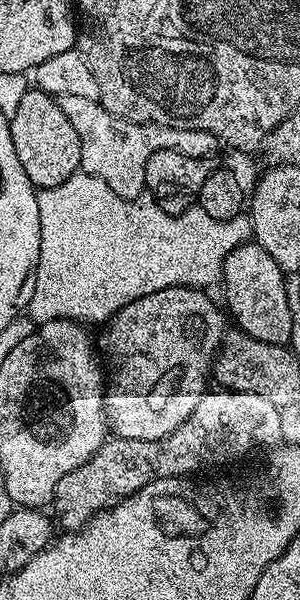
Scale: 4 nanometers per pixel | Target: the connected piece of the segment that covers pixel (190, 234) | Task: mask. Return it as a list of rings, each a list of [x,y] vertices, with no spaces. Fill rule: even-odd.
[[[82,170],[62,181],[62,185],[37,190],[36,196],[40,218],[40,260],[26,308],[36,325],[55,319],[75,319],[85,325],[104,325],[118,309],[130,305],[130,301],[138,301],[138,297],[158,293],[158,289],[208,289],[211,283],[221,282],[224,262],[233,249],[253,238],[251,214],[241,213],[227,221],[218,221],[210,217],[206,209],[193,205],[180,215],[169,215],[159,202],[144,203],[118,197],[106,181]]]

